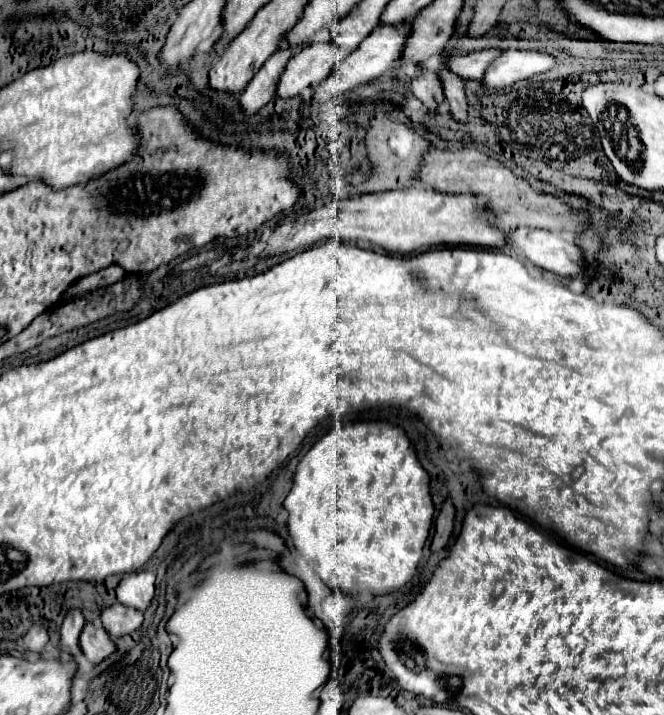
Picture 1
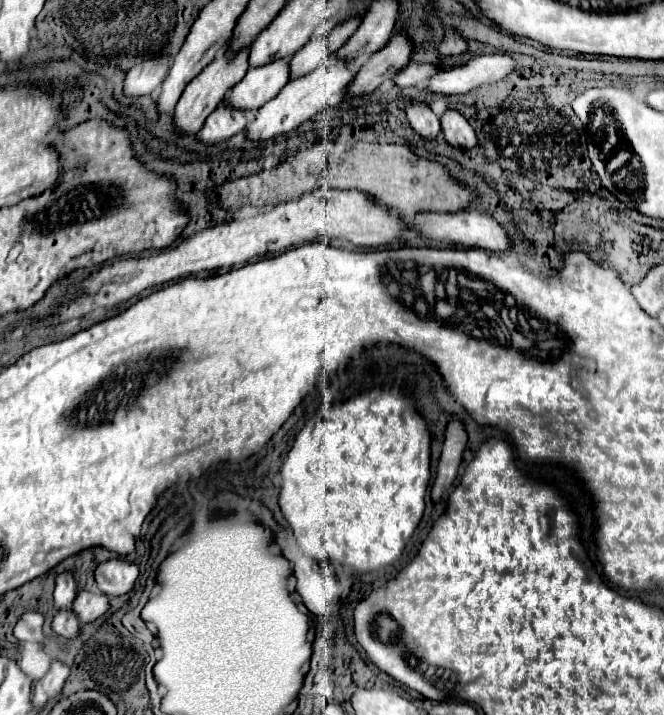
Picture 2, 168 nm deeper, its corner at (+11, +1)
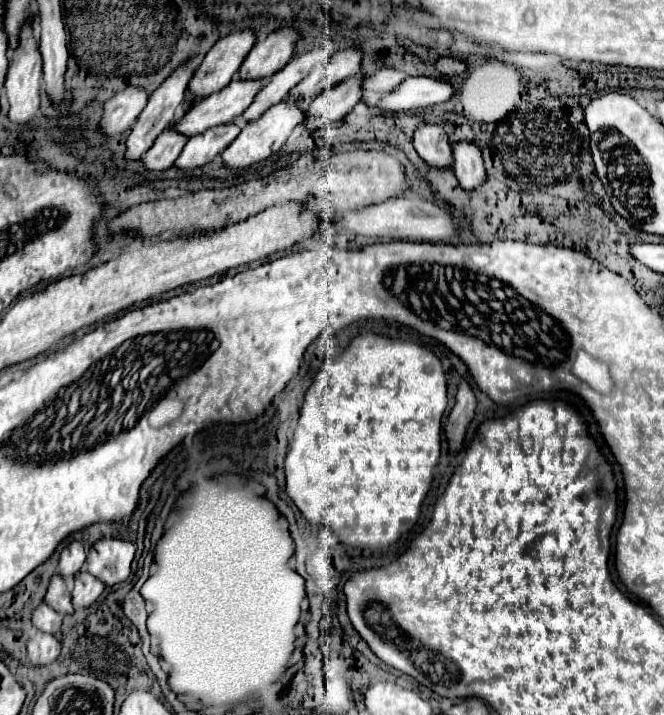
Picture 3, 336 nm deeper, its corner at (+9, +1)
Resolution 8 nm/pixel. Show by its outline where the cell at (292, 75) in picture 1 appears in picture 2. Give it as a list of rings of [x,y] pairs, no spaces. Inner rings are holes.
[[[280,58],[268,66],[250,68],[240,84],[232,88],[226,102],[244,110],[262,108],[266,102],[276,98],[276,94],[290,82],[290,78],[292,74],[288,58]]]

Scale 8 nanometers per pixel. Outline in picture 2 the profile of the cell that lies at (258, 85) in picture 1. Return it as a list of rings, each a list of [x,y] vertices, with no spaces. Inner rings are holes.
[[[220,104],[206,118],[206,124],[198,132],[198,138],[202,142],[206,142],[206,144],[216,144],[216,142],[222,142],[222,140],[226,140],[226,138],[242,132],[246,128],[246,124],[248,124],[246,110]]]

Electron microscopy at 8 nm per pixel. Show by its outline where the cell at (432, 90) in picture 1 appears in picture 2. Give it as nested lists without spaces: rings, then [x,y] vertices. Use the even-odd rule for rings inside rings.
[[[410,102],[410,106],[406,108],[408,114],[408,122],[410,126],[424,138],[434,138],[440,132],[440,120],[438,116],[432,112],[432,108],[424,102]]]

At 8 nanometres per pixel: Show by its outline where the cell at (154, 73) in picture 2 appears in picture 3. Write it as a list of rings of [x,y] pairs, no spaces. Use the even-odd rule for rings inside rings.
[[[126,88],[118,92],[114,98],[110,98],[104,104],[98,132],[108,138],[124,134],[136,122],[146,102],[148,102],[148,94],[142,88]]]

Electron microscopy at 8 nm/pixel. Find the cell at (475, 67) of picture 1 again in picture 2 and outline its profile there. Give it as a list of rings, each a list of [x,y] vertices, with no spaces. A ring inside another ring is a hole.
[[[410,62],[404,70],[400,70],[400,74],[394,78],[396,86],[400,88],[408,88],[408,86],[420,86],[422,82],[430,80],[436,72],[440,72],[442,68],[438,64],[426,64],[426,62]]]

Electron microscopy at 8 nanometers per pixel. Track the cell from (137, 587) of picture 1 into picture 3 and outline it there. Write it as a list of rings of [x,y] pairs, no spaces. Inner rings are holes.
[[[100,538],[88,552],[88,572],[100,578],[106,586],[120,584],[130,576],[134,550],[134,544],[128,540]]]

